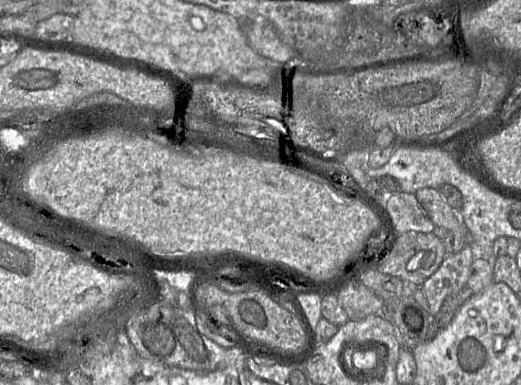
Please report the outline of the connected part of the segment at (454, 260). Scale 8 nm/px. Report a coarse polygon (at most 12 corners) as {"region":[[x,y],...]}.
{"region":[[474,243],[447,254],[421,286],[435,316],[445,299],[467,285]]}

